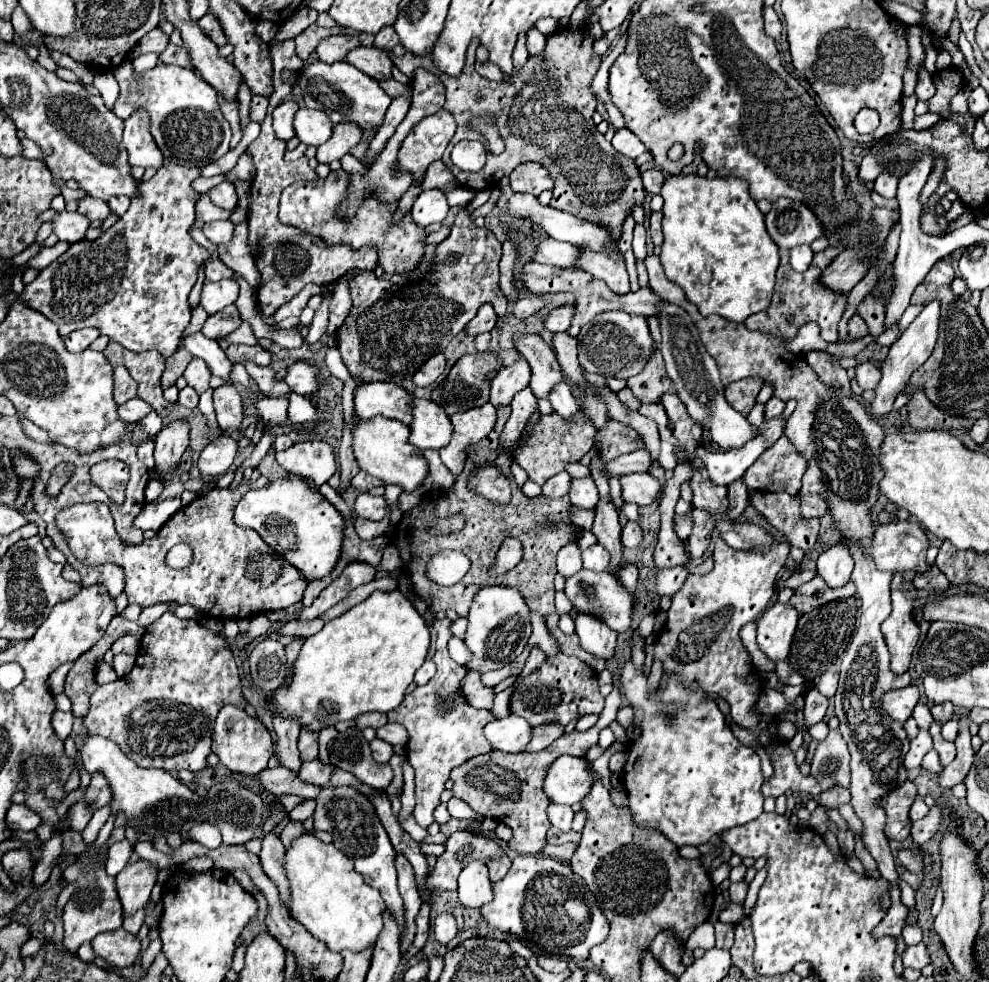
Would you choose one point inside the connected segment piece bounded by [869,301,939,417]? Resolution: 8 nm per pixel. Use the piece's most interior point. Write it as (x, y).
(915, 345)

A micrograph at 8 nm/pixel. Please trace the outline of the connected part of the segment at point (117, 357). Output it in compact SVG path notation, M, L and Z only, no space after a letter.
M109 341L107 349L103 351L105 357L113 367L125 365L131 373L131 377L137 381L137 397L147 401L155 411L171 409L175 403L167 401L163 397L161 389L161 373L165 371L165 357L159 355L159 351L143 351L133 353L125 347L121 347L117 341Z

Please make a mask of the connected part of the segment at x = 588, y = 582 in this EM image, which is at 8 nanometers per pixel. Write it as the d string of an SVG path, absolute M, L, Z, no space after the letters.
M581 569L579 573L571 575L565 579L565 595L569 597L569 601L573 603L575 611L589 611L601 619L605 619L605 623L617 631L617 633L625 633L631 627L631 613L633 613L633 603L631 603L631 595L627 593L627 589L607 571L595 573L595 571L587 571Z

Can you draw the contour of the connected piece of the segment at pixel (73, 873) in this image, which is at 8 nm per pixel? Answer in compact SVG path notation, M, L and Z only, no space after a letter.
M73 863L63 871L63 877L65 881L77 881L77 889L67 901L65 913L63 913L63 923L65 923L63 945L67 951L77 953L79 945L85 941L91 941L95 935L119 929L123 923L123 907L117 895L115 877L107 875L105 865L89 865L87 871L83 871L81 863Z

